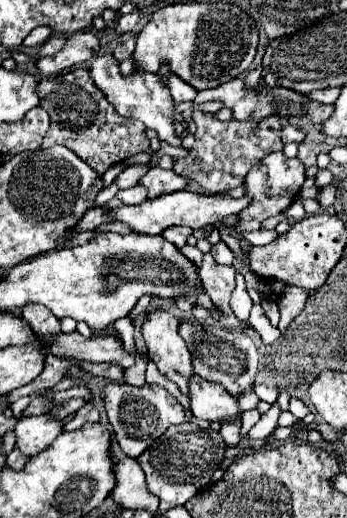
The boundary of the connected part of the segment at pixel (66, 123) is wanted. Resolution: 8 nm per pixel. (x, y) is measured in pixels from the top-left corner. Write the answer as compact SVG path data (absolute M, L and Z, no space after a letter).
M73 69L57 77L45 77L39 81L37 93L41 97L41 107L51 117L51 129L47 131L43 141L45 149L57 143L65 145L71 151L75 151L85 163L89 163L99 175L103 175L109 167L137 153L143 153L143 151L149 155L155 153L149 147L145 125L141 121L125 119L117 115L113 105L93 85L87 69Z

